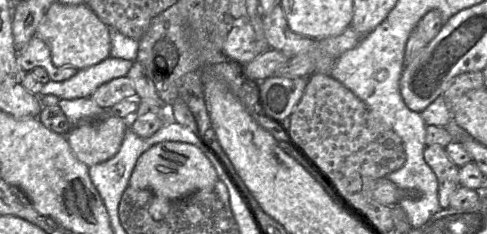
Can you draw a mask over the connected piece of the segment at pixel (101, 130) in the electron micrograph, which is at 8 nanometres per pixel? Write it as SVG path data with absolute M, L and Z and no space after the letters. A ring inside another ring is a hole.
M117 116L99 117L74 126L65 136L76 158L90 167L118 153L129 129L129 120Z

